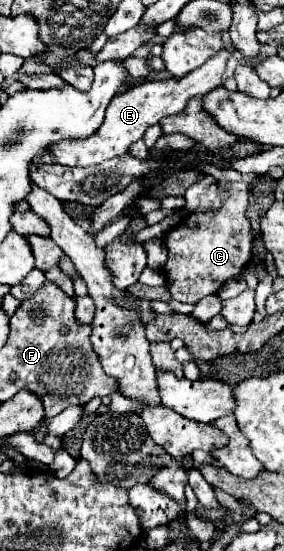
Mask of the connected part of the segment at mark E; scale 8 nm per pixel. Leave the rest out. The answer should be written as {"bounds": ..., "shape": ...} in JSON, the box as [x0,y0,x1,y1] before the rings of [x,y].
{"bounds":[52,49,232,167],"shape":[[[222,49],[218,55],[214,55],[210,61],[206,61],[200,69],[194,69],[192,73],[188,73],[182,79],[168,79],[168,81],[146,81],[138,87],[130,87],[126,93],[116,95],[112,99],[112,103],[108,105],[106,111],[106,119],[100,125],[100,129],[82,141],[60,141],[52,147],[52,155],[56,157],[58,163],[66,165],[66,167],[88,167],[88,165],[98,165],[106,159],[124,155],[130,145],[138,139],[144,137],[146,129],[150,125],[156,125],[162,117],[168,115],[176,115],[180,113],[188,101],[196,95],[206,95],[208,91],[212,91],[220,81],[222,81],[222,73],[226,67],[226,61],[232,57],[230,51]]]}

